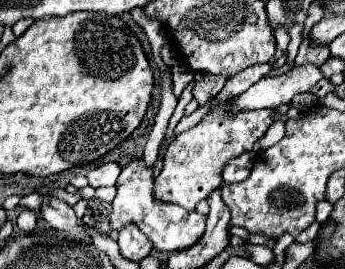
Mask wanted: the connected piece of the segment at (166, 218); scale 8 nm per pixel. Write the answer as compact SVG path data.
M134 159L122 167L116 183L116 197L112 201L110 227L114 231L120 231L130 223L136 225L152 241L156 251L172 253L192 247L204 235L206 217L196 211L184 211L184 207L176 207L172 203L160 203L152 199L152 183L154 183L154 169L148 167L142 159Z

